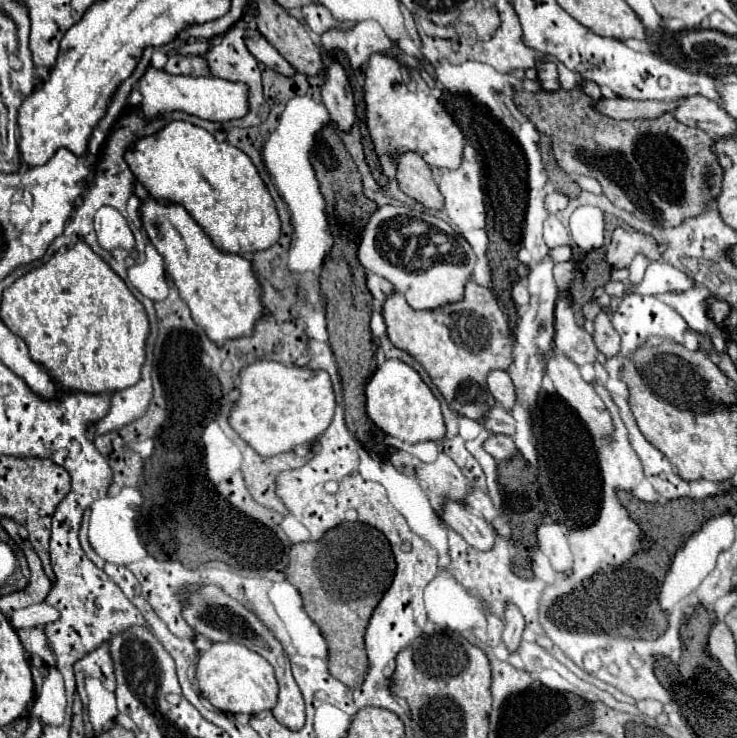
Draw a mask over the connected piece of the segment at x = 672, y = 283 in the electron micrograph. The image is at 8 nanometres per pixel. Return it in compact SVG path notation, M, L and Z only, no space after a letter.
M654 261L644 275L644 281L636 285L632 291L640 295L658 295L666 291L682 291L690 287L690 279L676 267L664 263L664 261Z

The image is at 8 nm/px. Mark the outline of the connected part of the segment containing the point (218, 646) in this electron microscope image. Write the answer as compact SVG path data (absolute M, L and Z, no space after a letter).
M214 643L208 651L202 651L196 663L196 679L202 697L226 713L256 715L264 709L272 709L278 701L278 683L272 665L240 643Z

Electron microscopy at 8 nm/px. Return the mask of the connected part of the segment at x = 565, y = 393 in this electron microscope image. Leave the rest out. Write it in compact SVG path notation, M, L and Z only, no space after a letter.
M552 357L546 371L558 391L558 395L578 411L594 439L608 439L614 433L612 417L604 401L596 395L590 383L580 377L580 369L566 357Z

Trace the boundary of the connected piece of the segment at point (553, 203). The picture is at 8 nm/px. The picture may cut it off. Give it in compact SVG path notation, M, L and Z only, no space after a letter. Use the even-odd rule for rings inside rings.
M552 191L552 193L546 195L544 205L546 205L548 213L556 213L556 211L562 211L568 205L568 199L566 199L566 195L562 195L558 191Z

